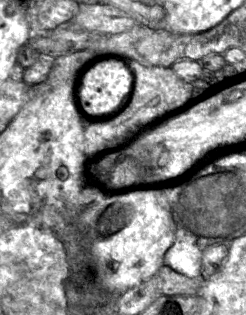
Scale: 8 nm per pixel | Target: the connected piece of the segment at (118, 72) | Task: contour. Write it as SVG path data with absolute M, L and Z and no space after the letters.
M104 61L84 77L80 92L81 104L90 114L109 114L127 96L131 74L117 61Z

